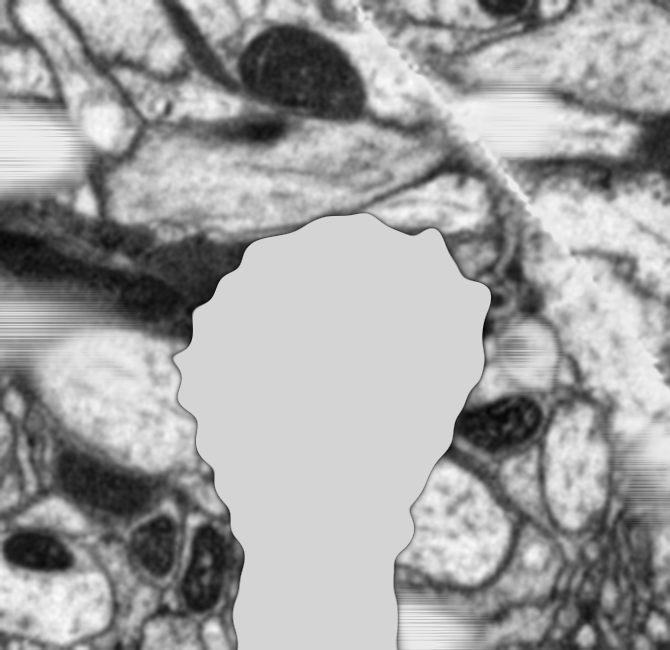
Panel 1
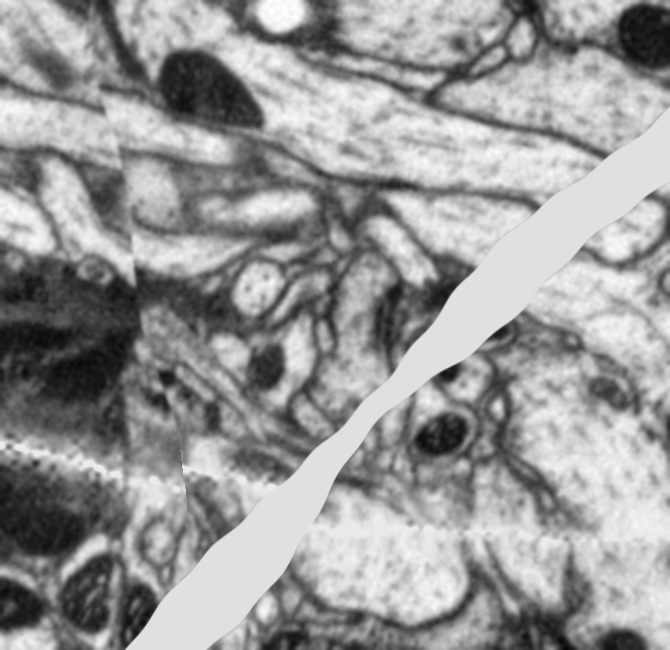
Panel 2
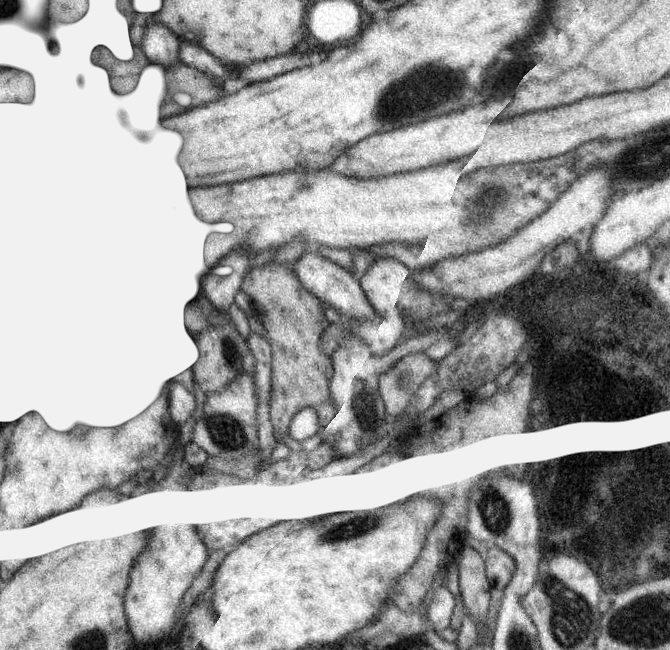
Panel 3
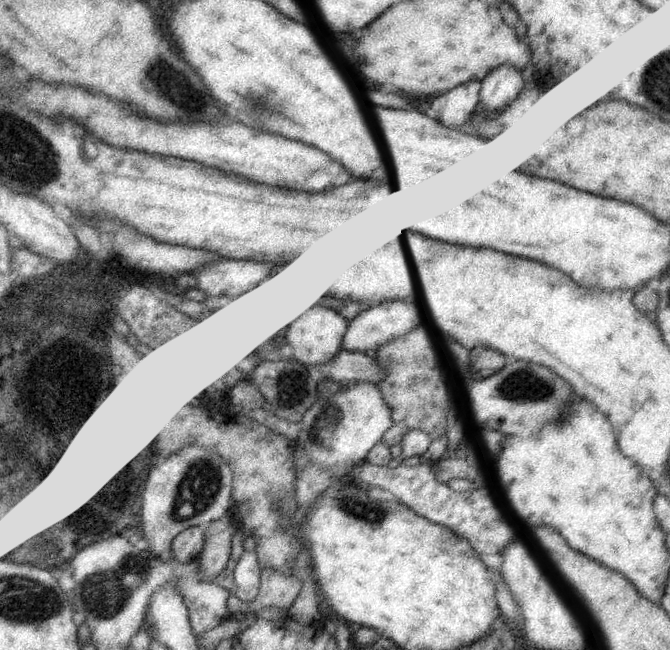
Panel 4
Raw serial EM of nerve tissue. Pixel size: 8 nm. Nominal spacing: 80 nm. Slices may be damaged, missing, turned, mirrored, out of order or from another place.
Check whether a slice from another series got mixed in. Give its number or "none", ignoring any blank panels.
none

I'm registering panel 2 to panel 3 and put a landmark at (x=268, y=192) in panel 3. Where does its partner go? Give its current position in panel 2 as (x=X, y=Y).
(x=379, y=194)

